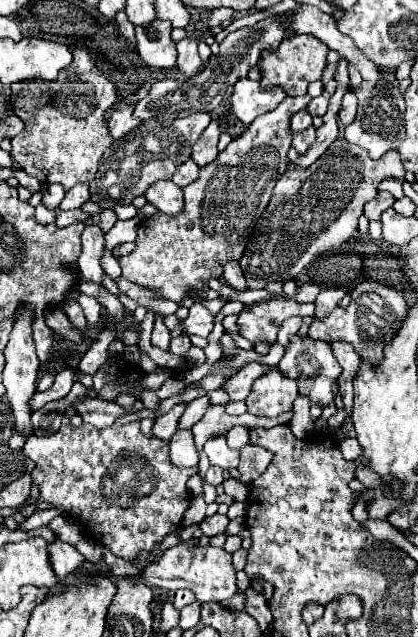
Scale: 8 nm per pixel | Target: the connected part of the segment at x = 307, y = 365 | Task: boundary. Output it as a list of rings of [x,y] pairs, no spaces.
[[[298,335],[290,337],[290,347],[286,349],[286,355],[282,357],[282,361],[278,363],[280,373],[284,373],[284,377],[290,377],[298,383],[298,393],[302,397],[308,397],[310,403],[328,407],[330,403],[334,403],[336,395],[334,395],[334,385],[338,385],[338,377],[342,373],[340,363],[336,361],[336,357],[332,355],[332,347],[330,343],[324,341],[312,341],[312,339],[300,339]]]

